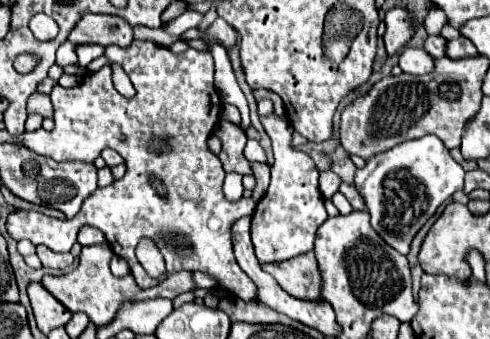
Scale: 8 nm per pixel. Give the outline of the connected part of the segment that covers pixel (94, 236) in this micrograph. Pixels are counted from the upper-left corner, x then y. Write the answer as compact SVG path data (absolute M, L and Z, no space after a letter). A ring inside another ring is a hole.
M83 226L77 236L77 241L82 246L90 246L106 242L105 236L101 231L94 227Z

